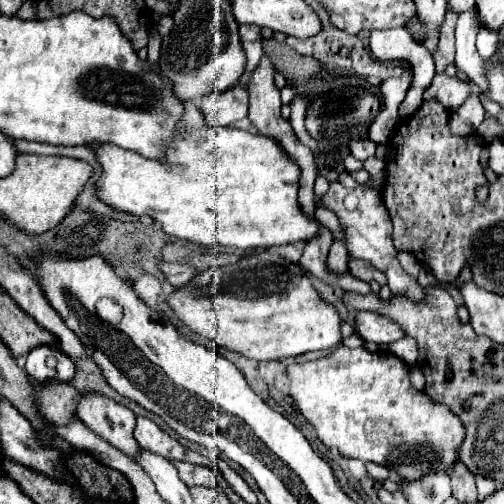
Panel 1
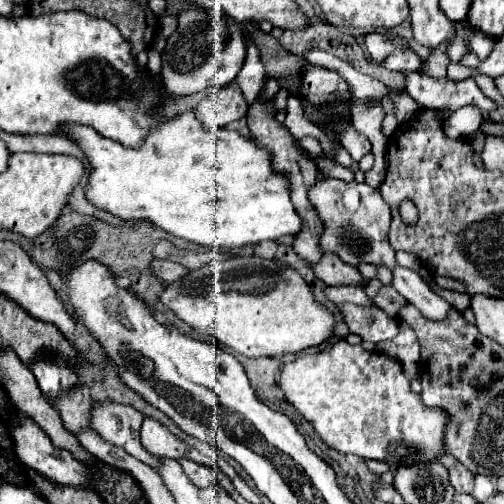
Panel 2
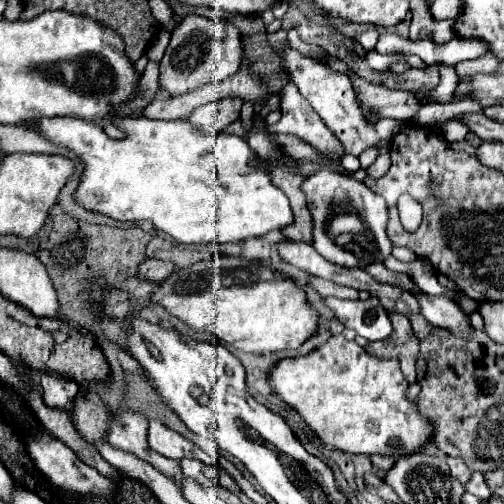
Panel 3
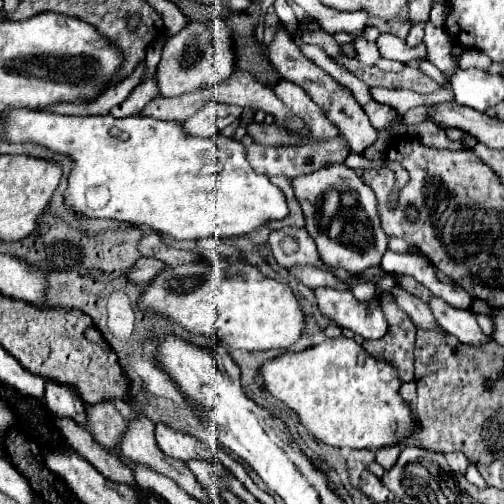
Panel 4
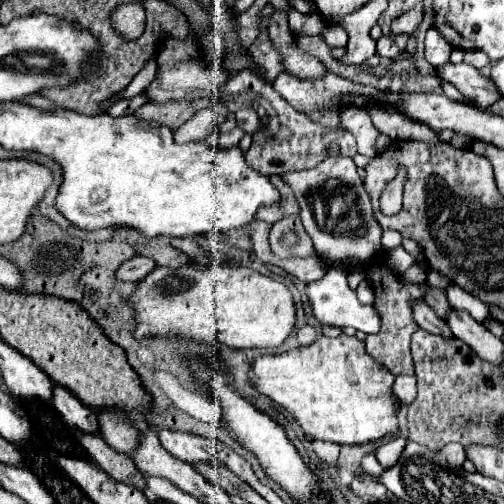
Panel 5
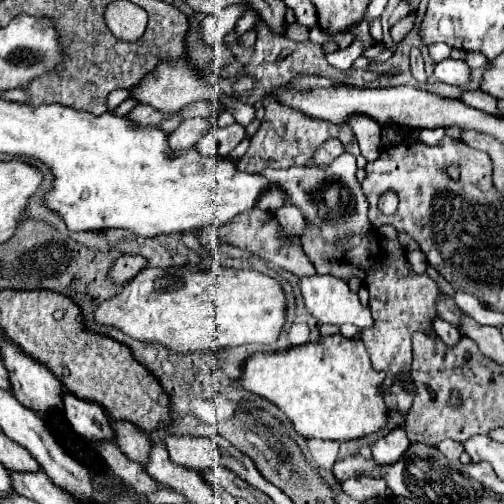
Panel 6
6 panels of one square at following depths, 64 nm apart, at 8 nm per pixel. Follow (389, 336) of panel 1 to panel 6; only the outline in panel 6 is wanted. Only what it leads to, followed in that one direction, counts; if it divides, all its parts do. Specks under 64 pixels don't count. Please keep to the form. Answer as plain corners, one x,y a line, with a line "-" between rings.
308,276
308,278
302,278
300,280
300,290
302,290
302,296
304,296
304,302
306,302
306,308
308,312
322,324
336,324
336,326
342,326
342,324
354,324
358,326
360,330
362,328
372,328
372,314
370,314
370,308
368,306
362,306
360,300
358,300
358,294
350,290
348,282
342,280
342,278
336,278
336,276

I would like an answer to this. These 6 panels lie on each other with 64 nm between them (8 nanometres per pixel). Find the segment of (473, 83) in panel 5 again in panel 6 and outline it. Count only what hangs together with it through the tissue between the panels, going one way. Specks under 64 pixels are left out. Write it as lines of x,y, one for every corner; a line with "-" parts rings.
442,60
435,65
434,78
452,86
460,86
460,88
468,88
470,86
470,68
466,62
462,60

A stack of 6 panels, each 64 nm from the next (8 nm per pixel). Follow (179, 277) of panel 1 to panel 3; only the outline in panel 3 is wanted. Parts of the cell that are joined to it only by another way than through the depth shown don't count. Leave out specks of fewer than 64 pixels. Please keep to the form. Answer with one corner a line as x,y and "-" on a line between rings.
148,258
146,262
142,262
140,270
138,270
138,276
140,278
146,278
146,280
152,280
152,282
162,282
164,278
170,276
170,272
178,270
172,262
164,262
164,260
154,260
154,258

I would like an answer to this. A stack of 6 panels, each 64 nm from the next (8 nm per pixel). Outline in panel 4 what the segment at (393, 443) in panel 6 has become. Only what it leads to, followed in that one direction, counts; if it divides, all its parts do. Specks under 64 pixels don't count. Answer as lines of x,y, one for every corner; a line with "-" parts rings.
400,446
380,448
380,450
376,452
376,462
378,462
384,470
388,470
388,468
392,468
392,466
394,466
394,462
396,462
398,454
400,454

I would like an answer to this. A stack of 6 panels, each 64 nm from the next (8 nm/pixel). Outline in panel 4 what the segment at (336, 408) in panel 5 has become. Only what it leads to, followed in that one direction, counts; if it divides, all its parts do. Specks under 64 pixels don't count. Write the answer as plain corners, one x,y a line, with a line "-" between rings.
346,336
326,338
322,344
312,346
298,354
284,354
276,360
270,360
262,368
264,390
270,392
276,400
290,406
306,430
320,442
336,446
336,448
352,448
352,450
368,450
368,448
388,448
400,444
406,438
412,438
412,412
408,412
408,404
400,396
402,380
396,376
396,368
386,360
372,358
360,344

